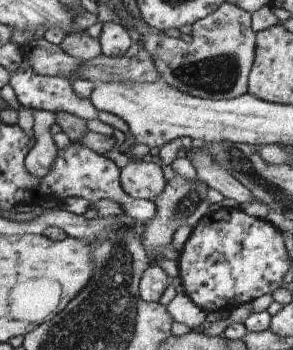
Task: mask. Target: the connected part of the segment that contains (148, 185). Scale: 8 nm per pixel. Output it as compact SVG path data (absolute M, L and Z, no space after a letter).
M148 157L123 161L121 181L128 196L148 201L155 201L169 182L159 160Z

